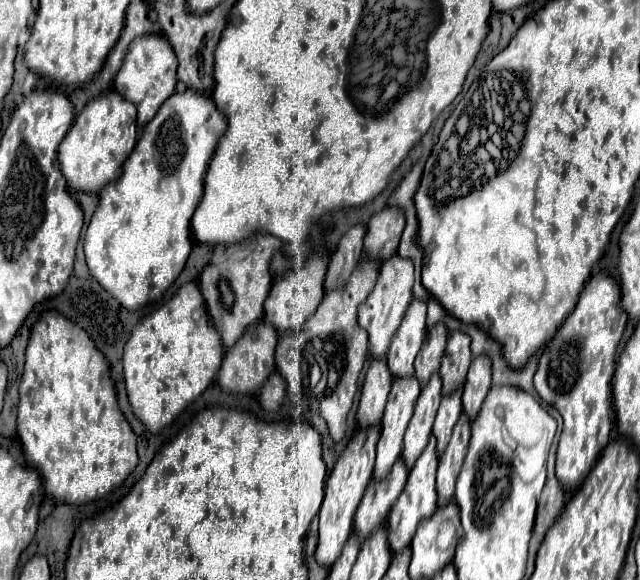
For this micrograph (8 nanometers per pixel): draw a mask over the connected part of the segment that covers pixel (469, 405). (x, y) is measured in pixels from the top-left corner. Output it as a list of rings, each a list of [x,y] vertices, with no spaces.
[[[481,354],[473,358],[463,386],[463,412],[471,422],[479,414],[489,388],[491,388],[491,360],[485,354]]]

